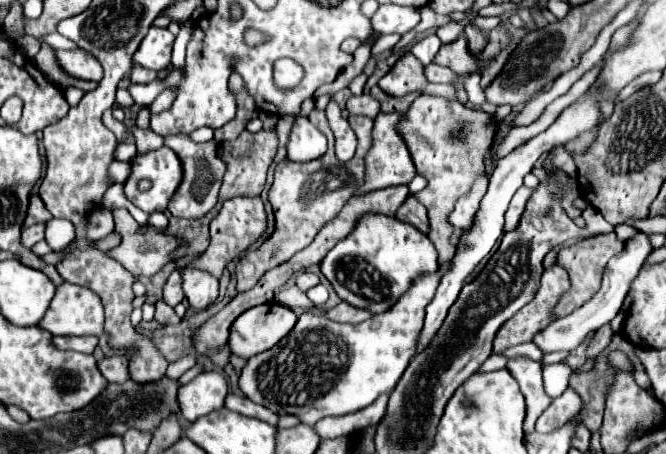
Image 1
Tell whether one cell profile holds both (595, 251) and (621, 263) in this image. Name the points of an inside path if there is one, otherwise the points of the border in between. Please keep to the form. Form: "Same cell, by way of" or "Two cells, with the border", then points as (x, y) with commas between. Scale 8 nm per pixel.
Two cells, with the border (582, 305), (590, 300), (590, 298), (593, 298), (594, 294), (601, 288), (607, 263), (612, 256), (619, 254), (624, 249), (625, 243)

